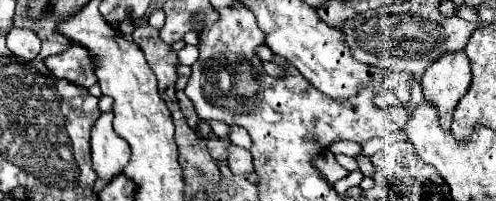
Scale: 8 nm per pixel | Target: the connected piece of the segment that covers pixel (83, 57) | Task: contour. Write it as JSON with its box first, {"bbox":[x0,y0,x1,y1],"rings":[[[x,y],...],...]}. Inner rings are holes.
{"bbox":[45,45,97,87],"rings":[[[71,45],[67,51],[47,57],[45,65],[59,79],[67,79],[79,87],[93,87],[97,83],[95,77],[95,61],[91,61],[91,53],[83,49],[83,45]]]}

